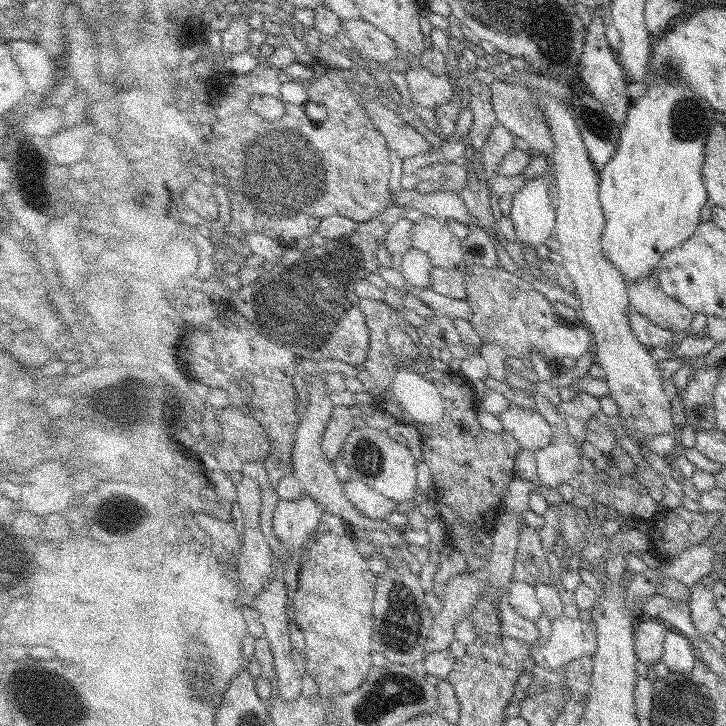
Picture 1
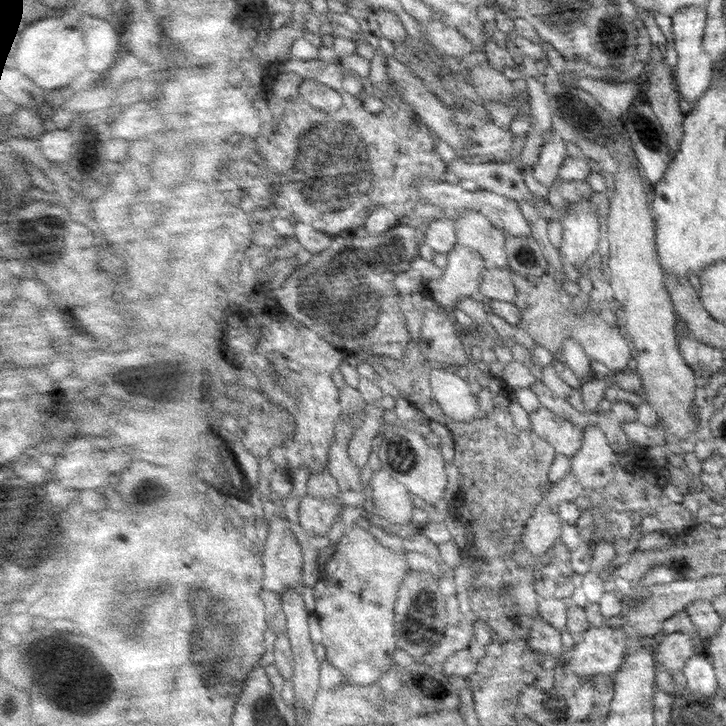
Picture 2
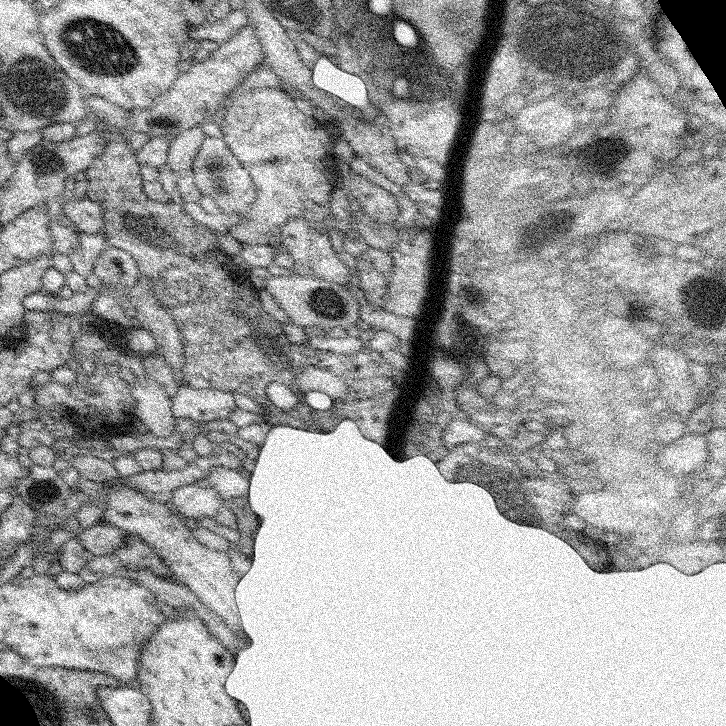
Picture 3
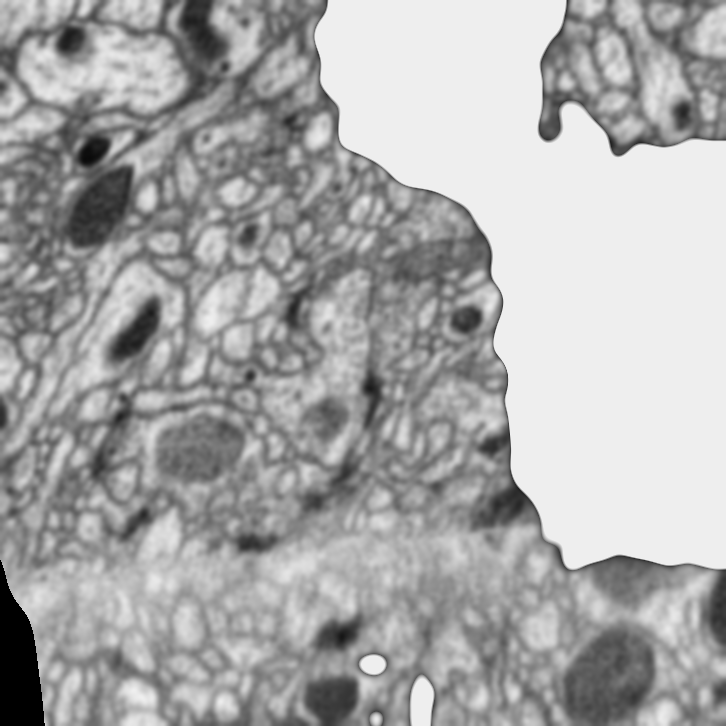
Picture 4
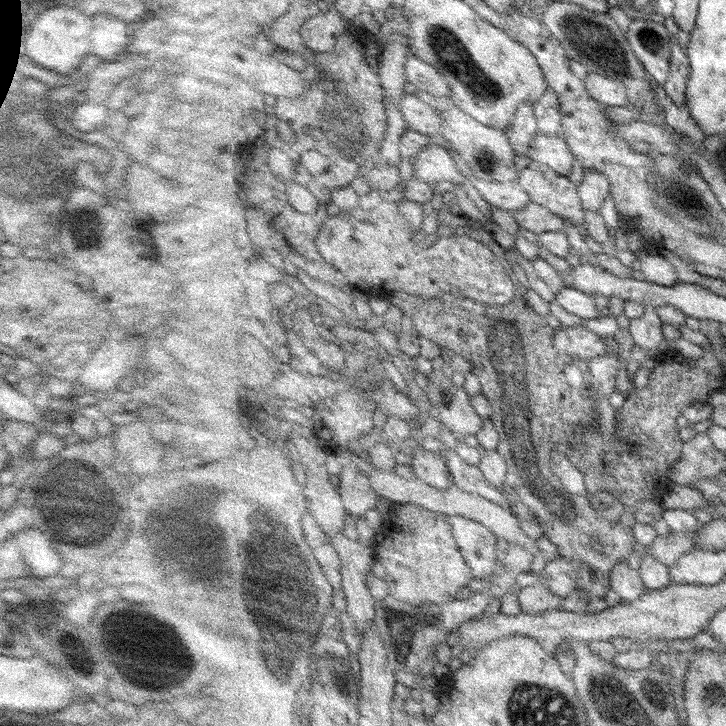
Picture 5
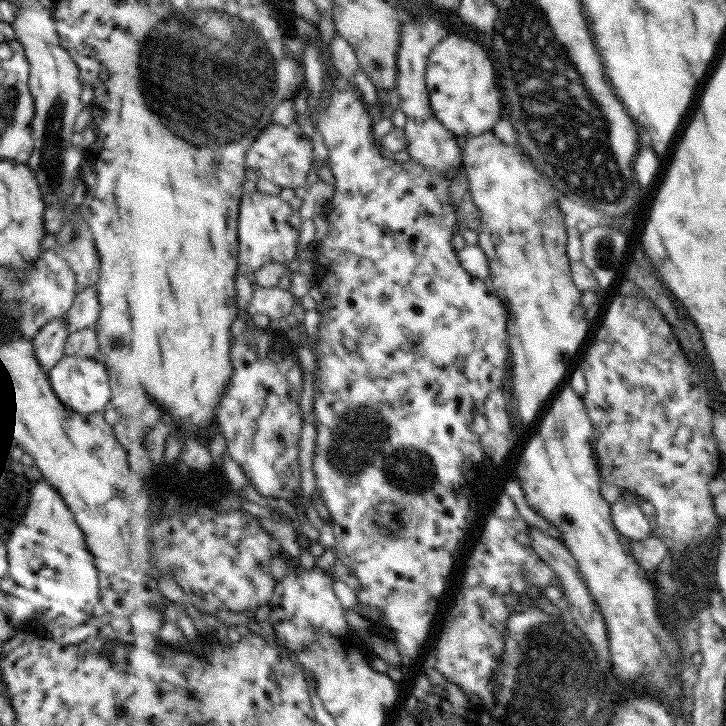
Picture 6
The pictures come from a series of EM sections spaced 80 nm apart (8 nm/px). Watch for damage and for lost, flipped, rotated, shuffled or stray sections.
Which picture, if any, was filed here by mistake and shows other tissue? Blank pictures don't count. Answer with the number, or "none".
6

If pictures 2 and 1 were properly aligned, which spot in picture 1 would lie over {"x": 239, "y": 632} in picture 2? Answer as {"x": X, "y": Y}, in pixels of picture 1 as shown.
{"x": 217, "y": 647}

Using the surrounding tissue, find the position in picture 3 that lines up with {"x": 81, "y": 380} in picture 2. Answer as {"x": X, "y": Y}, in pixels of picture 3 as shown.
{"x": 604, "y": 199}

